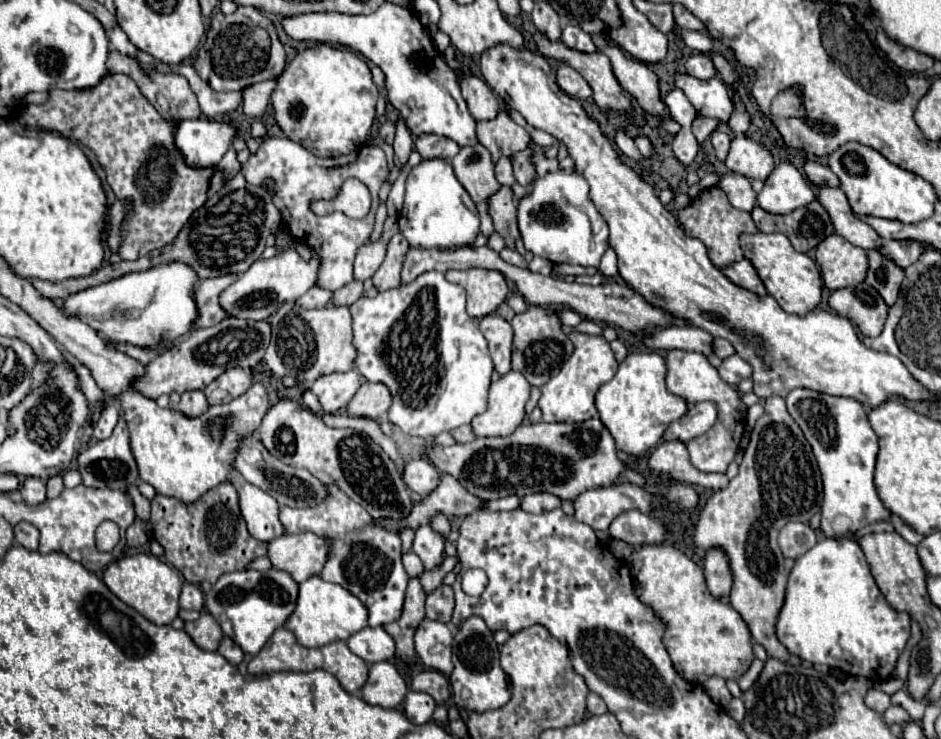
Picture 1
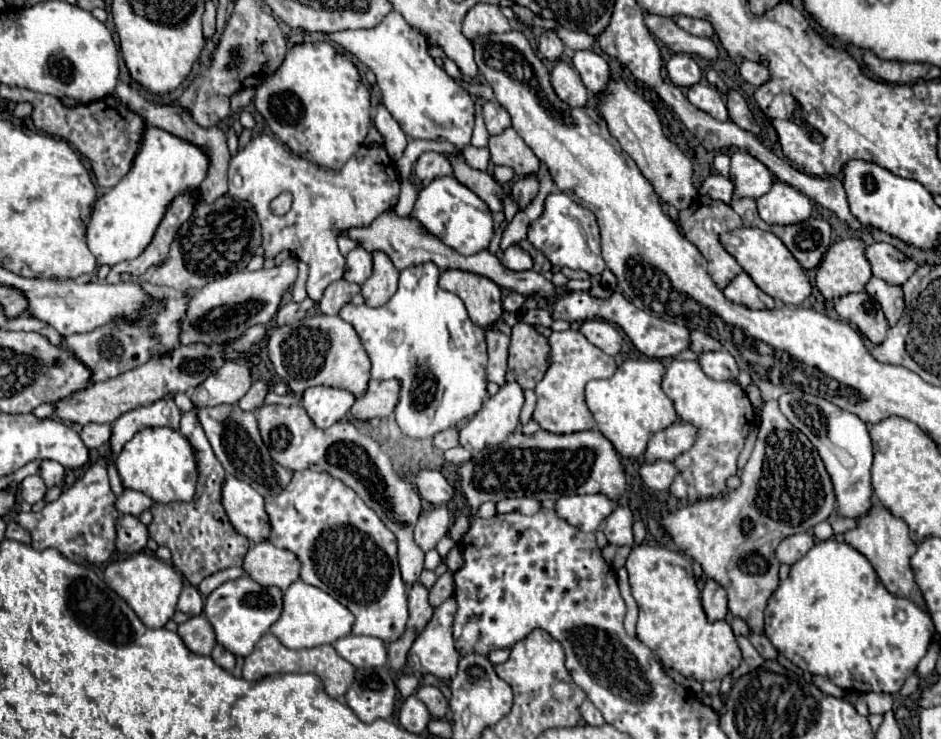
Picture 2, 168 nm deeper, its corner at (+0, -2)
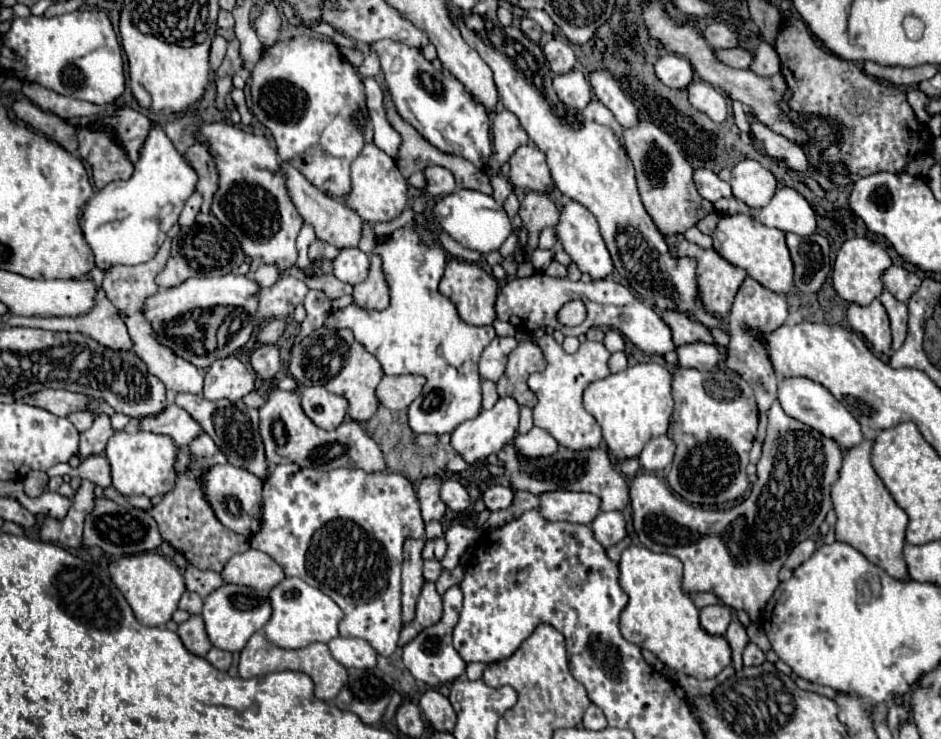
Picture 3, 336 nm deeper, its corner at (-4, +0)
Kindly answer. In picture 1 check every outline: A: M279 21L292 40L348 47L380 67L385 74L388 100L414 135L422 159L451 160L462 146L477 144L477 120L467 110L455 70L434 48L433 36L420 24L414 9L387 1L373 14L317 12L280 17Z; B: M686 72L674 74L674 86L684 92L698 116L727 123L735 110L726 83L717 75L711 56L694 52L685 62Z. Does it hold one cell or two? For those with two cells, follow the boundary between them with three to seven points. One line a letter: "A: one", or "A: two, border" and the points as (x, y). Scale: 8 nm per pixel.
A: two, border (415, 137), (425, 132), (438, 133), (451, 138), (460, 147)
B: two, border (685, 72), (700, 79), (716, 75)

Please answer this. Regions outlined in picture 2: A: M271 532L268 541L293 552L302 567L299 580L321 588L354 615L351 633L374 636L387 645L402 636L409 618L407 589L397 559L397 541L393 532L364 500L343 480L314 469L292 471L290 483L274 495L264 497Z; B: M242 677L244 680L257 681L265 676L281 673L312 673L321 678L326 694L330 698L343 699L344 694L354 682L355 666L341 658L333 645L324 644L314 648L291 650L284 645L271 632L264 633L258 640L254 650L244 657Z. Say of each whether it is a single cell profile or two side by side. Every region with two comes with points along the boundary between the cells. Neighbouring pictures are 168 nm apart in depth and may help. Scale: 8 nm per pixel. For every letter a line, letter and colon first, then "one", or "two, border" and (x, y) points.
A: one
B: one

